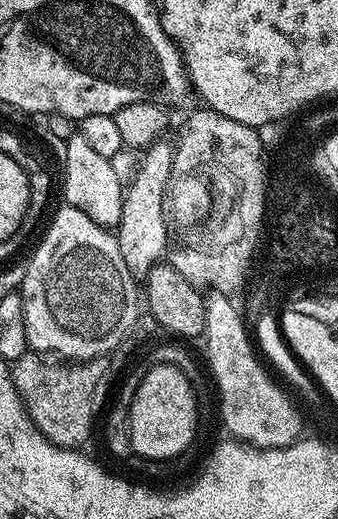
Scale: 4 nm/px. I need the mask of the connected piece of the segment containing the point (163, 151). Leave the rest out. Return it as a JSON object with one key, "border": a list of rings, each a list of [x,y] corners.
{"border":[[[157,143],[143,154],[144,163],[132,182],[127,182],[124,190],[122,219],[114,236],[130,267],[132,276],[137,279],[147,278],[148,273],[165,260],[167,254],[167,231],[163,221],[163,196],[166,193],[167,180],[170,178],[173,146]]]}

